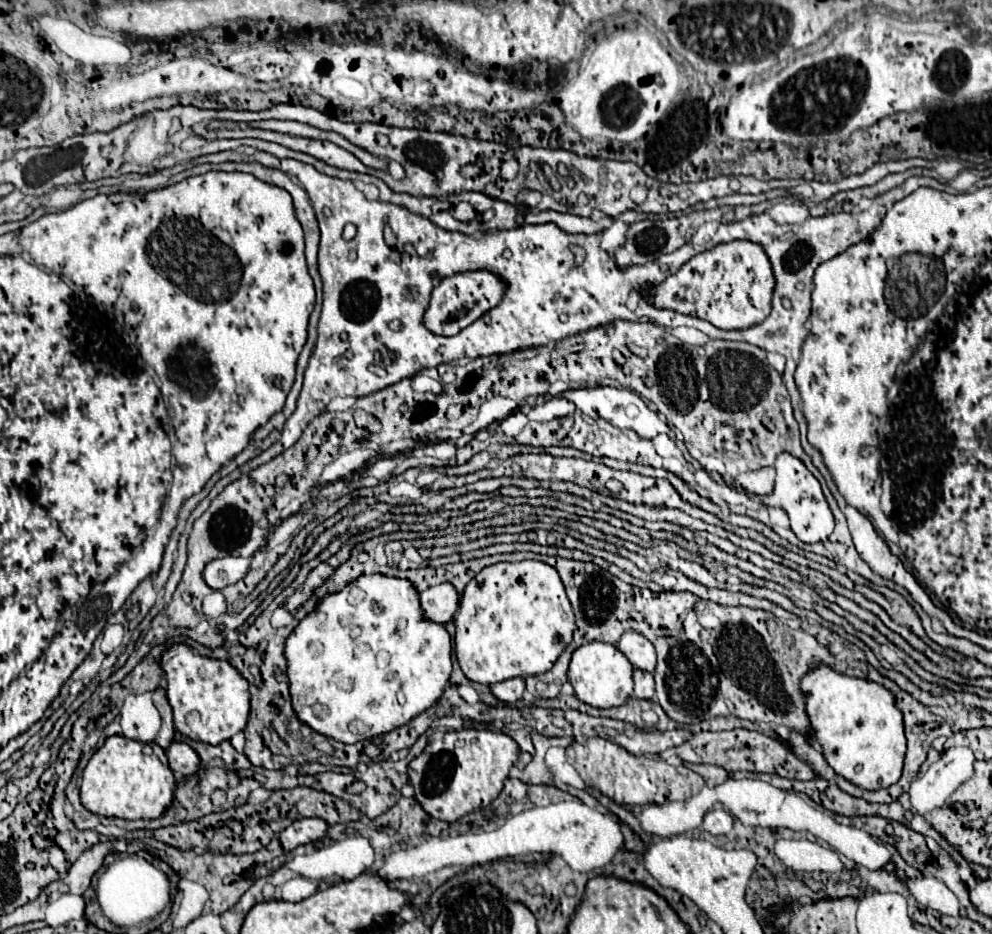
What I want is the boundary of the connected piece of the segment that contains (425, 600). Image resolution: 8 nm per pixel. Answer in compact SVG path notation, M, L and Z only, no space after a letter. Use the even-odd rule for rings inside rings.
M445 582L423 590L419 594L419 602L423 606L423 618L447 624L453 620L459 608L459 594L449 582Z

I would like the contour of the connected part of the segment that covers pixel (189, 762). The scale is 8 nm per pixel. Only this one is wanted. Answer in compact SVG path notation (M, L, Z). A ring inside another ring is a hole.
M173 742L167 748L167 758L169 758L171 770L179 778L189 778L189 776L195 774L195 770L199 770L199 756L197 756L197 752L189 744L185 744L185 742Z

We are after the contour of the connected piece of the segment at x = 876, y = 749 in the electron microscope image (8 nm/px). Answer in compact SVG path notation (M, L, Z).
M819 666L805 674L801 690L807 694L807 714L815 730L815 740L823 746L829 766L865 790L879 790L901 778L905 758L903 716L895 706L895 696L883 686L865 678L849 678Z

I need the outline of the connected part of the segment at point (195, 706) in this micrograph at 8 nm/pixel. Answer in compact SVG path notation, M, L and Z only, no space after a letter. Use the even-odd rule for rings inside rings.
M177 644L163 654L161 662L167 680L167 698L173 708L175 728L199 742L219 744L241 732L249 716L249 684L225 660L211 660L193 654L189 646Z

